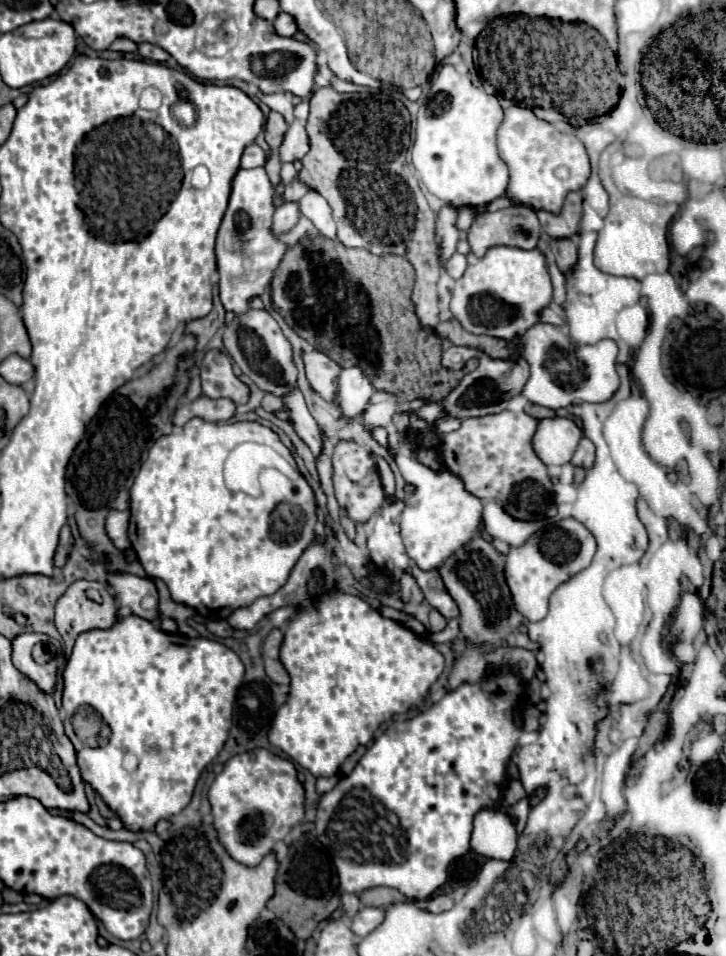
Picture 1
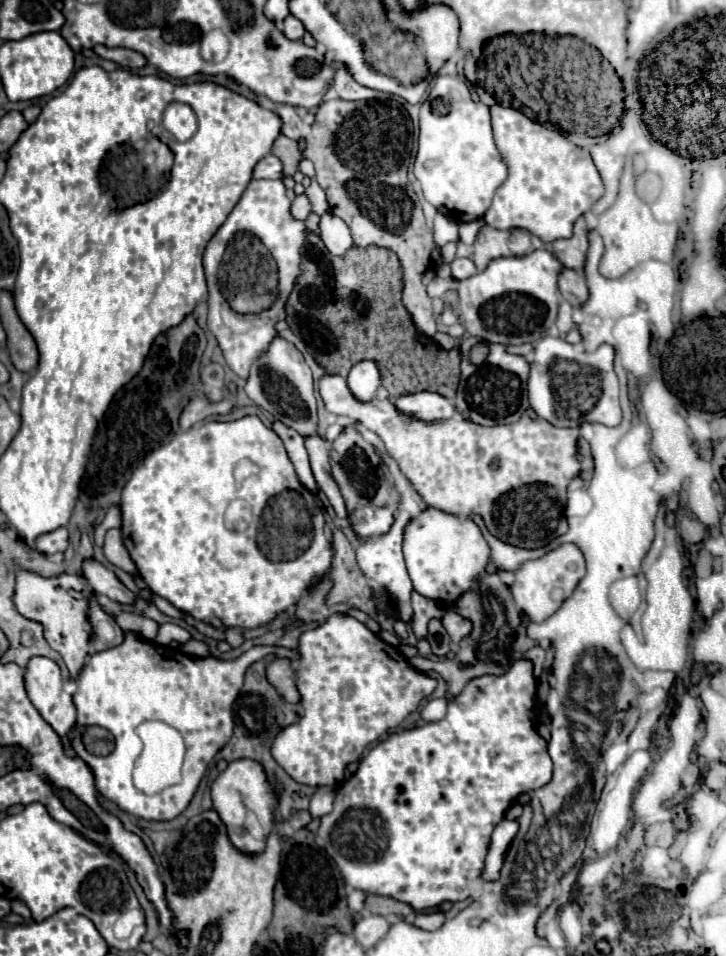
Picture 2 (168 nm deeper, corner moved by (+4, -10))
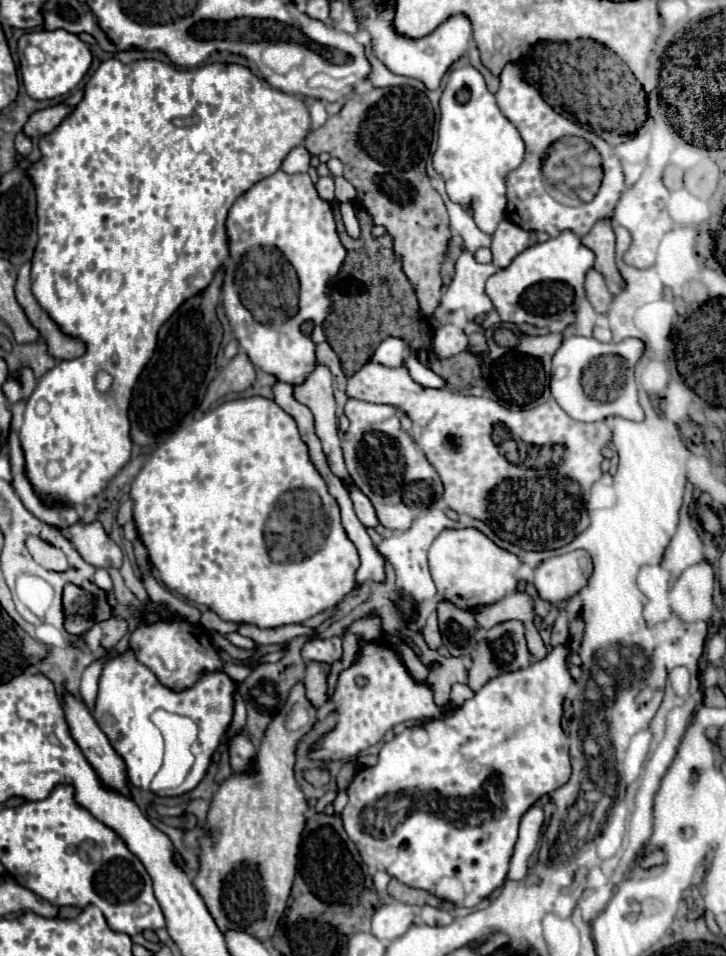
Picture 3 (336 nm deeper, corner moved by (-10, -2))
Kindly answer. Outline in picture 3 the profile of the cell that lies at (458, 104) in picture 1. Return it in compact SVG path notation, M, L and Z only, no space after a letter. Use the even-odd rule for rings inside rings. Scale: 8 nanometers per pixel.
M472 65L450 71L448 83L440 97L440 131L438 149L432 157L434 169L444 177L448 197L454 203L470 207L476 225L492 235L504 219L506 209L506 175L524 159L524 141L518 129L502 115L486 81Z

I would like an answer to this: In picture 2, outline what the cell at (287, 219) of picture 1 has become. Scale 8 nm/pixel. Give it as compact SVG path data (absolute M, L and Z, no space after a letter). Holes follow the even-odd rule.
M298 195L294 201L292 201L292 207L290 207L290 213L294 219L298 221L304 221L310 213L310 203L306 199L306 195Z

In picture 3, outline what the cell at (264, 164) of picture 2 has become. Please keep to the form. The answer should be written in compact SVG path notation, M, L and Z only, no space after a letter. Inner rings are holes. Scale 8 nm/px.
M302 145L292 149L282 163L282 171L286 171L286 173L304 173L308 169L310 169L310 153Z

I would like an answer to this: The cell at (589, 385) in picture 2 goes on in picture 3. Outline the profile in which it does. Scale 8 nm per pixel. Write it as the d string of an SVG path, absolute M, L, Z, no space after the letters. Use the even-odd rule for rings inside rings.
M572 335L566 337L562 347L552 359L550 389L558 405L578 421L602 421L618 415L632 421L642 421L644 411L638 403L638 389L634 381L634 367L644 355L640 339L624 339L620 343L600 343L594 337Z

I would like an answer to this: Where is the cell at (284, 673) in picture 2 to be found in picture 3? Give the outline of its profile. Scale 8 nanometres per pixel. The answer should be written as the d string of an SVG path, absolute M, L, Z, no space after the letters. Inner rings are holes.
M308 663L306 667L306 679L304 679L304 685L306 685L306 697L308 701L316 707L316 709L322 709L330 697L328 697L328 673L330 673L330 665L326 663Z

